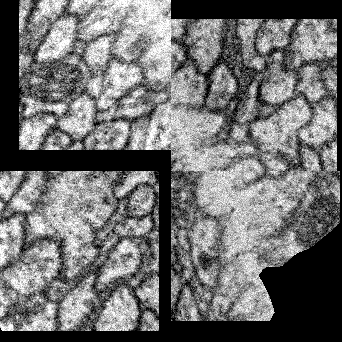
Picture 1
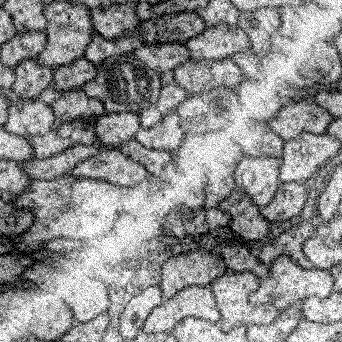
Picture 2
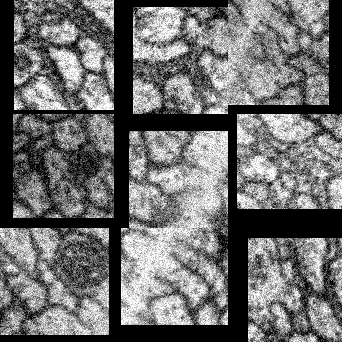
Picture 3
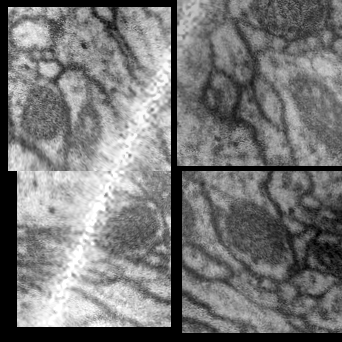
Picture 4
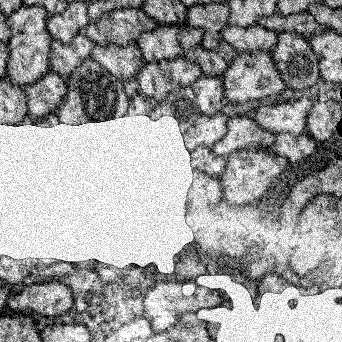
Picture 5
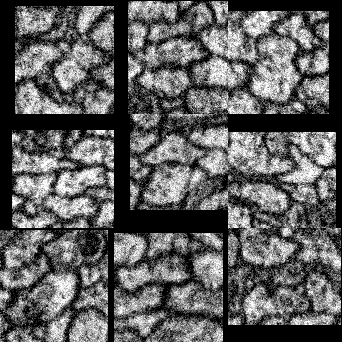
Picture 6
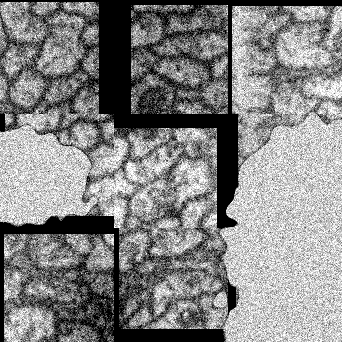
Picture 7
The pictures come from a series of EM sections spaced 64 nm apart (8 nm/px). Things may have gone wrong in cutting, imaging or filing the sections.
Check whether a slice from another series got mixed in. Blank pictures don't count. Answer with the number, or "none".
4

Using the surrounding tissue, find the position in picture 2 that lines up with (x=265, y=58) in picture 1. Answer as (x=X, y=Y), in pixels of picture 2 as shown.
(x=336, y=220)

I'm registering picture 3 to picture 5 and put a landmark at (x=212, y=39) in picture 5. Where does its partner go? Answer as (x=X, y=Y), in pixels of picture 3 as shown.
(x=18, y=140)

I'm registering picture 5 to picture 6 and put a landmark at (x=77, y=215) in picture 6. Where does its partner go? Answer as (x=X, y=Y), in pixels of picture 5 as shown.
(x=255, y=46)

